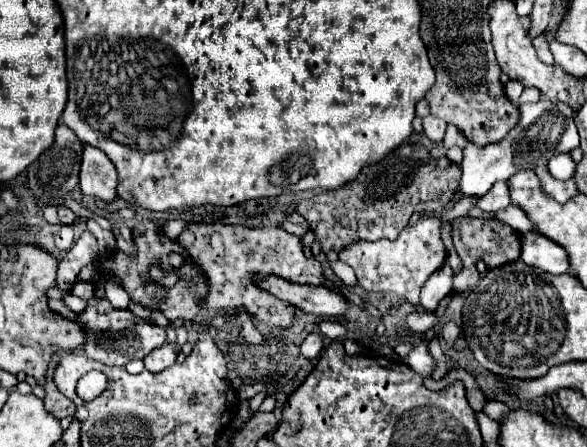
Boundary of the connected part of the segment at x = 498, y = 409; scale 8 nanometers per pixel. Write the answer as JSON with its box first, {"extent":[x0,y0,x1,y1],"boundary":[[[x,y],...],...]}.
{"extent":[483,398,509,422],"boundary":[[[487,398],[483,412],[485,412],[491,420],[497,420],[497,422],[499,422],[499,420],[503,420],[503,416],[509,412],[509,406],[505,406],[503,402],[499,402],[499,400],[495,400],[495,398]]]}

